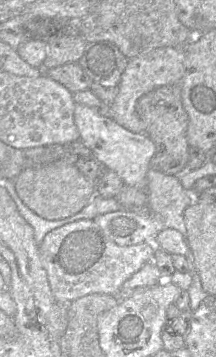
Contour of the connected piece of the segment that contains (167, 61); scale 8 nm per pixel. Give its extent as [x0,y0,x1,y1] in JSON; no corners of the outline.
[111,47,185,133]

